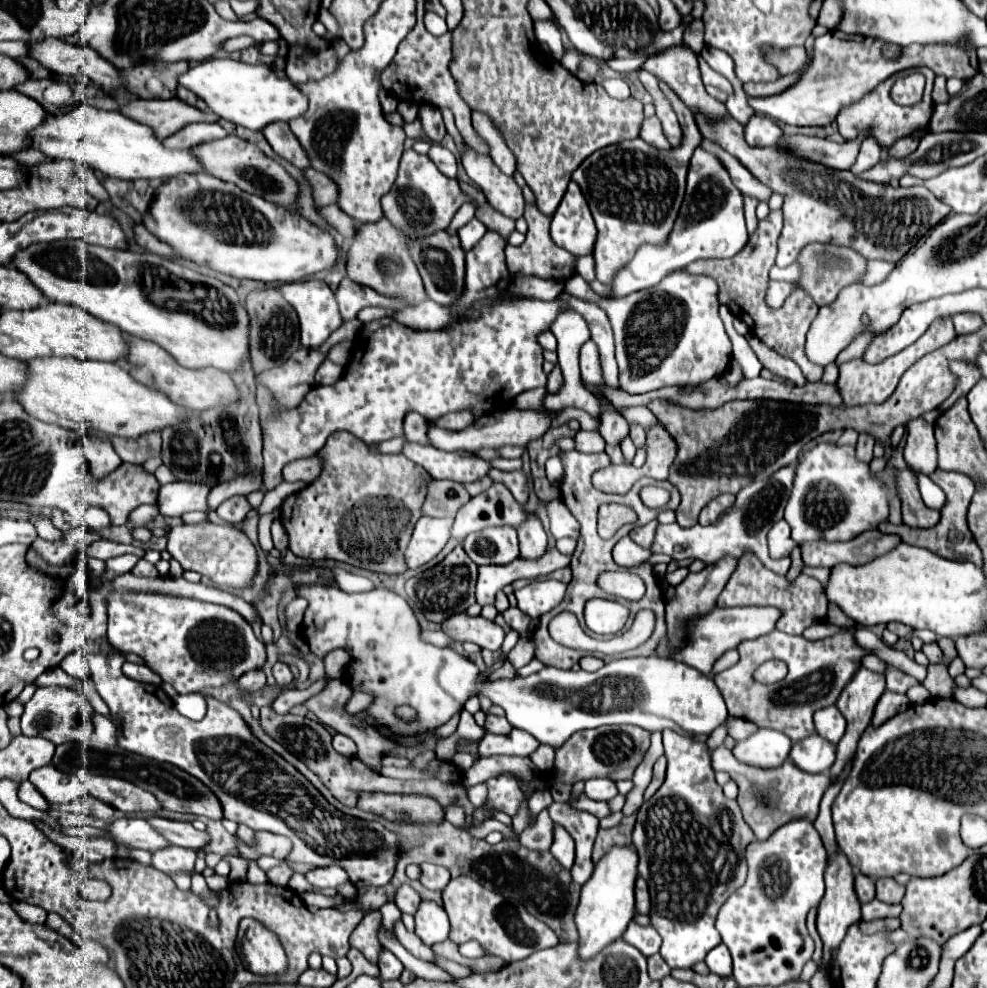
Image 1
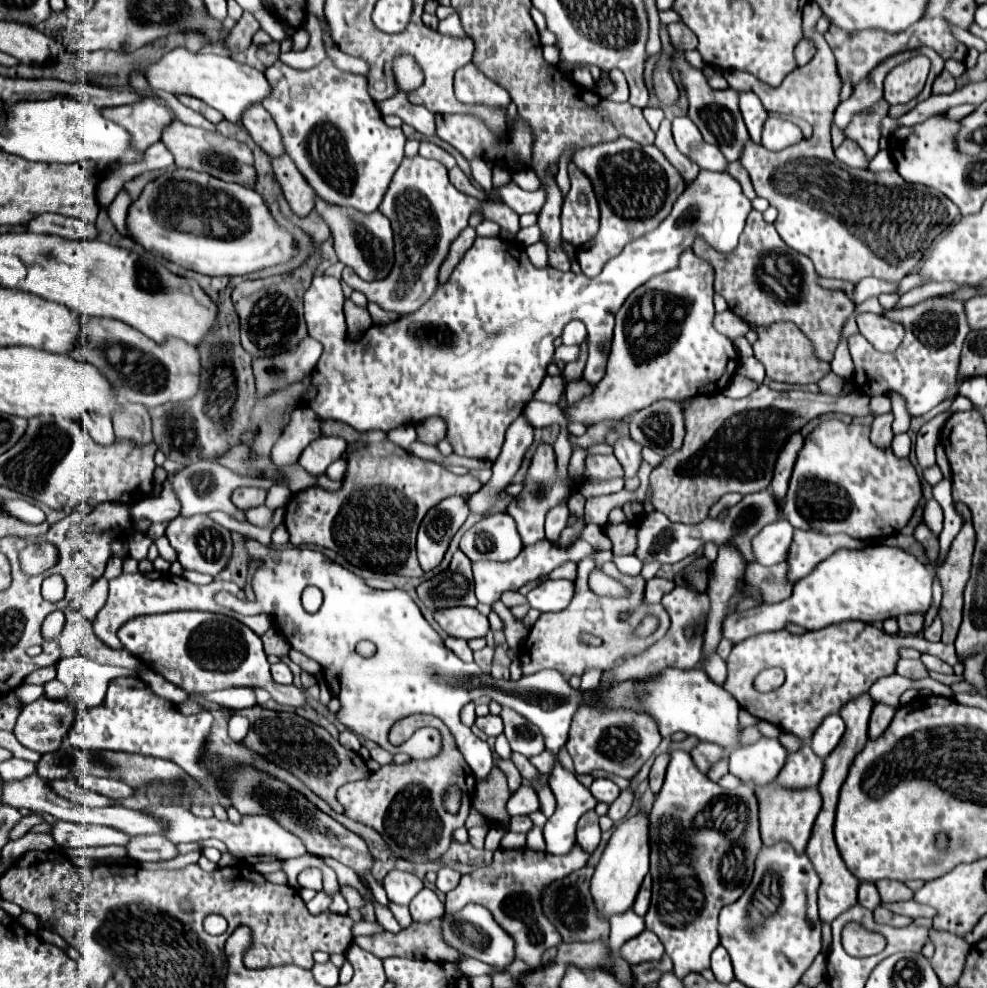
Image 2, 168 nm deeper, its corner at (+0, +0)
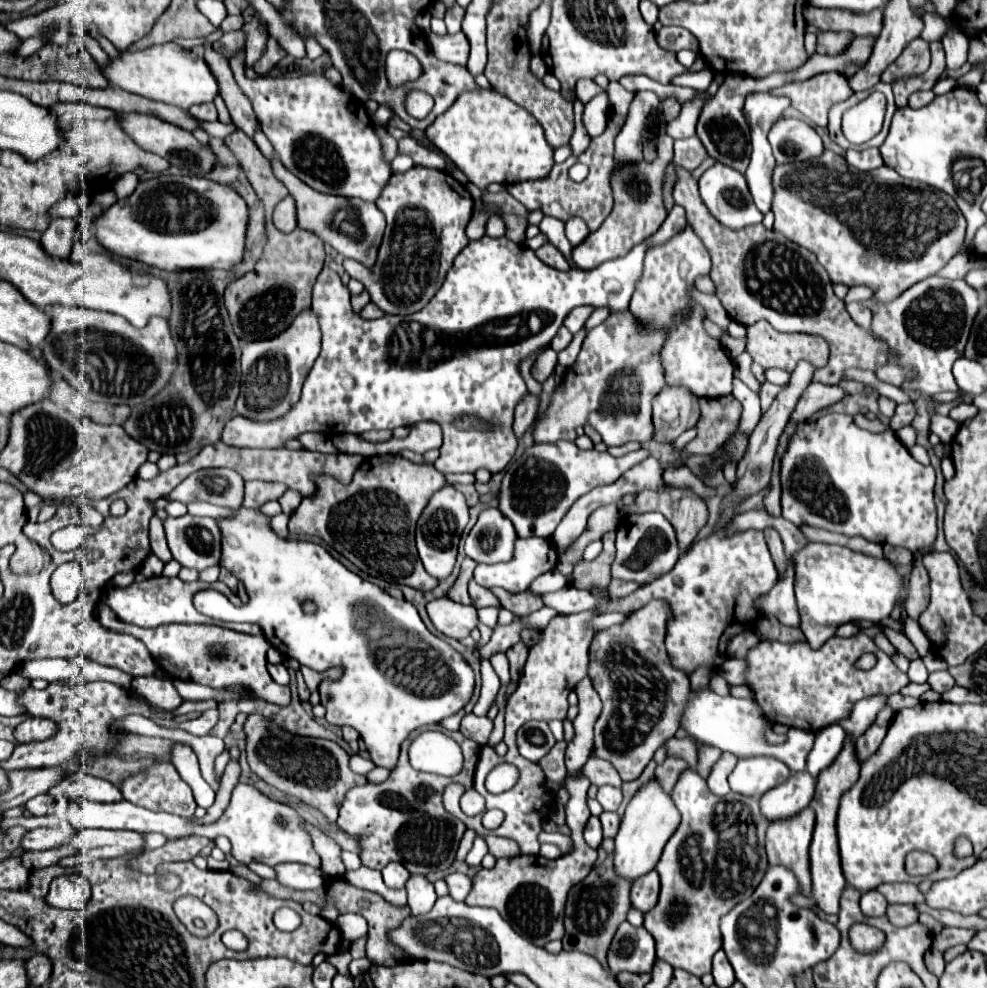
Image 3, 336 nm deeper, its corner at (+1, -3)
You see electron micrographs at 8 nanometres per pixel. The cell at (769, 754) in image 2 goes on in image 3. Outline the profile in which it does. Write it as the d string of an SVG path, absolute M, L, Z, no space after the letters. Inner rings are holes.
M772 756L740 758L728 776L732 792L760 798L770 788L782 784L790 776L790 768Z

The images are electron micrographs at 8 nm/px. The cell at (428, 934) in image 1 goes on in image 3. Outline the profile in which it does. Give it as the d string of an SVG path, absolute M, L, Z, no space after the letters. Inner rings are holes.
M410 876L406 884L408 892L408 906L412 910L412 916L428 914L436 902L436 892L432 882L428 882L424 876Z

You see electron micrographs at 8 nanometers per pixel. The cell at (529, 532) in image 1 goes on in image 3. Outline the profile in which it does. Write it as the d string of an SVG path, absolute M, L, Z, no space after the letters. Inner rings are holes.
M568 440L534 444L518 460L506 466L498 510L512 520L516 534L520 538L530 536L550 538L556 526L560 524L564 512L582 494L590 492L596 486L612 484L614 480L618 480L618 476L622 476L624 470L632 468L632 464L644 460L646 456L648 456L646 450L638 450L622 458L614 458L608 452L600 454L596 450L580 450L574 442Z

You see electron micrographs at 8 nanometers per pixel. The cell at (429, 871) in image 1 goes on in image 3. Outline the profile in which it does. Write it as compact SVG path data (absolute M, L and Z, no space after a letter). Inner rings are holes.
M446 874L444 876L444 882L448 884L448 890L450 890L450 896L458 902L462 902L466 898L466 894L470 892L472 888L472 880L466 876L466 874Z

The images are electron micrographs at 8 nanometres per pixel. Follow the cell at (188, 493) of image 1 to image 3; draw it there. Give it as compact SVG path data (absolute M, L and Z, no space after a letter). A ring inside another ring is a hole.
M212 468L212 470L198 470L190 474L178 488L174 488L168 498L178 500L182 504L192 502L208 502L216 506L240 508L240 500L244 494L244 480L238 472L228 468Z

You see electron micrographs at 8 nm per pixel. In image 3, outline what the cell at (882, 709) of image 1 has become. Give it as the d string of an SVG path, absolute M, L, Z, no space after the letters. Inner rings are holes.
M872 724L860 738L856 738L856 754L858 754L858 760L864 762L868 756L872 756L880 748L884 736L886 736L886 726Z

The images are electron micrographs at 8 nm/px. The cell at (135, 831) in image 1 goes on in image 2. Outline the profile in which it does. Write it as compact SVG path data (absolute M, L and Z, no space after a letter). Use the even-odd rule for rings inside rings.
M55 821L51 837L59 847L97 847L97 845L125 845L129 837L117 829L103 825L81 825L69 821Z

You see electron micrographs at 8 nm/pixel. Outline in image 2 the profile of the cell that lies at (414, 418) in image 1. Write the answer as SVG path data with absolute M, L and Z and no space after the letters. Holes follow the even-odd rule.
M403 425L403 427L397 427L397 429L389 431L387 437L389 437L389 441L393 441L399 447L407 449L417 439L417 433L415 433L415 427L413 425Z

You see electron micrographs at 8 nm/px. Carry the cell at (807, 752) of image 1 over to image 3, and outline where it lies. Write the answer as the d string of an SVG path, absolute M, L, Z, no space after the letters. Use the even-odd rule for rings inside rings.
M794 772L778 788L768 790L760 798L760 808L768 820L788 818L804 810L814 798L816 778L810 772Z

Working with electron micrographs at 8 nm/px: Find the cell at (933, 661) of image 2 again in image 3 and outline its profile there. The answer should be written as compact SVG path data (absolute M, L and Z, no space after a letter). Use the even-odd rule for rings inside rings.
M932 672L930 678L928 678L928 684L932 686L932 690L936 690L936 692L940 692L940 694L956 686L954 678L952 678L948 672Z

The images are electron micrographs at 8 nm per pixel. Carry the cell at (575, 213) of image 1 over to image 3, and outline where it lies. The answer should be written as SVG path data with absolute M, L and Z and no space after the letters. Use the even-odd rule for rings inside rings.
M614 112L610 114L608 118L608 126L604 130L602 136L598 138L592 138L588 150L580 156L580 158L568 158L566 162L562 164L554 164L552 172L542 178L542 180L532 180L532 182L518 182L518 184L510 184L506 186L506 190L516 198L520 200L528 210L542 210L544 214L548 216L554 216L562 222L568 222L570 218L578 216L582 218L586 224L588 224L588 230L594 232L600 228L600 224L606 220L606 216L610 214L612 210L612 196L610 196L610 186L608 186L608 172L612 170L612 154L614 154L614 138L616 134L620 132L622 128L622 122ZM574 162L582 162L590 168L588 176L584 182L576 184L574 180L570 180L568 176L568 168L574 164Z

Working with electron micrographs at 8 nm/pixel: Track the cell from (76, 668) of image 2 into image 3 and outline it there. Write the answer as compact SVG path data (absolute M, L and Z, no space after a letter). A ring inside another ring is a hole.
M46 658L46 660L30 660L28 664L18 668L18 674L24 678L42 678L46 682L56 682L56 680L66 680L74 674L72 662L62 660L62 658Z

